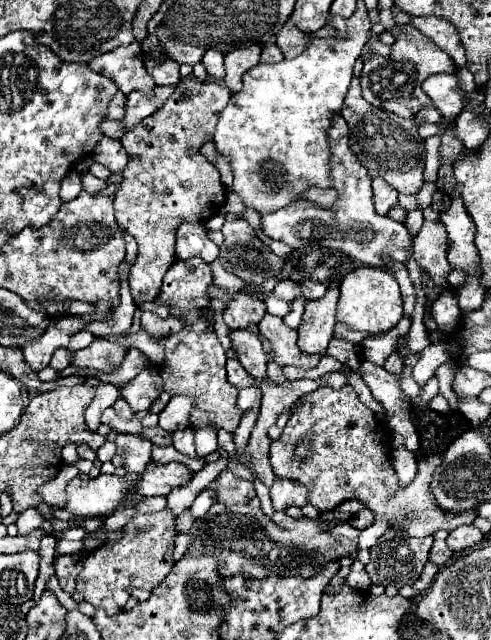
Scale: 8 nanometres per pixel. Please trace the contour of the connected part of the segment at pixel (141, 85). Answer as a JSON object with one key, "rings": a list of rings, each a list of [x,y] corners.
{"rings":[[[133,42],[129,46],[121,46],[107,54],[97,56],[89,64],[89,68],[97,74],[111,78],[123,94],[129,94],[129,92],[145,92],[147,96],[153,94],[155,82],[143,66],[139,42]]]}

